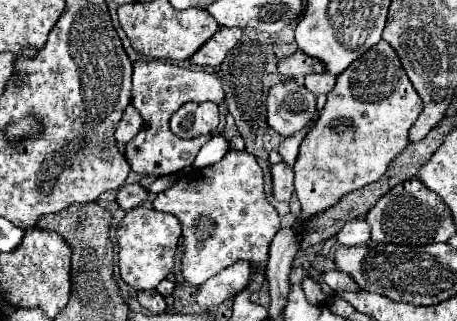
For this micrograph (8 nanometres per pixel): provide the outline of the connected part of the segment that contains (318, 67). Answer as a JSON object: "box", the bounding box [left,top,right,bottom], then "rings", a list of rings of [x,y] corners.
{"box":[279,51,325,77],"rings":[[[303,51],[295,53],[293,57],[287,57],[279,63],[279,73],[289,75],[289,77],[305,77],[307,73],[323,73],[325,71],[325,63],[313,57],[307,57]]]}

